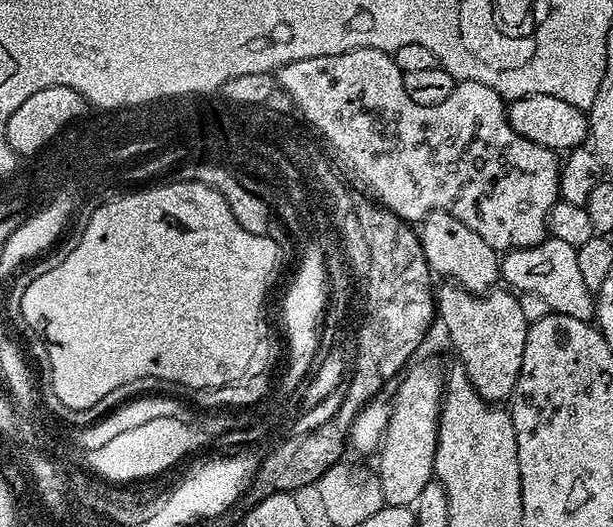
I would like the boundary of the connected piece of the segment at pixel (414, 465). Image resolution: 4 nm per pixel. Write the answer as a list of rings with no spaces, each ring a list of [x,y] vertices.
[[[415,362],[397,380],[393,388],[394,399],[389,400],[390,416],[386,426],[386,436],[382,439],[381,448],[376,455],[378,458],[376,474],[380,481],[380,493],[383,504],[388,507],[413,508],[424,485],[428,485],[434,479],[434,457],[444,383],[440,378],[440,371],[438,375],[437,369],[432,364],[417,363]]]

